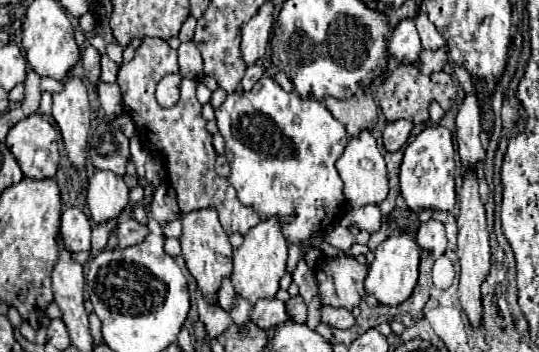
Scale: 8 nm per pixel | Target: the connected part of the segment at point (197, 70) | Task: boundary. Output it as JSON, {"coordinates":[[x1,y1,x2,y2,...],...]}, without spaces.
{"coordinates":[[193,41,181,43,177,53,179,53,179,77,201,79,203,77,203,59,201,59,201,53,195,47,195,43]]}

